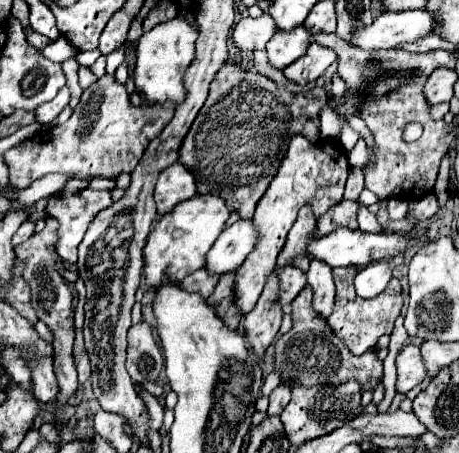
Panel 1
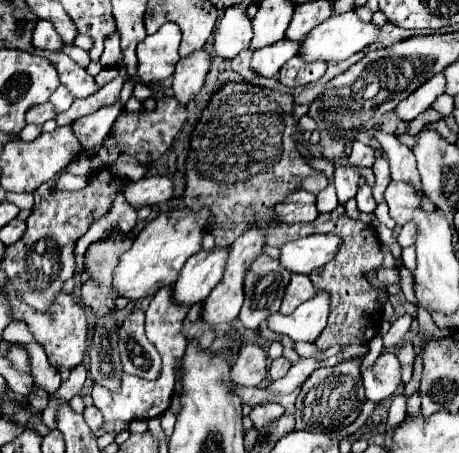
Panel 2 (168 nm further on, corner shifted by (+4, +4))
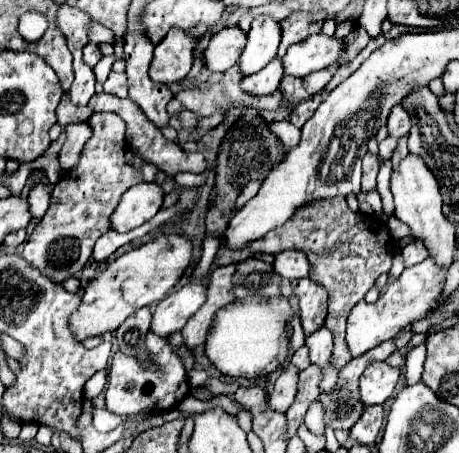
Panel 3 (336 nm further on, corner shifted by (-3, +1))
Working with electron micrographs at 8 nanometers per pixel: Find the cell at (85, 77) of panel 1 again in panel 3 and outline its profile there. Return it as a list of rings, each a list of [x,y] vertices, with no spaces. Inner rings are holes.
[[[86,44],[86,46],[84,46],[84,62],[86,62],[88,66],[94,68],[94,64],[96,64],[100,58],[102,58],[102,52],[100,52],[98,44]]]

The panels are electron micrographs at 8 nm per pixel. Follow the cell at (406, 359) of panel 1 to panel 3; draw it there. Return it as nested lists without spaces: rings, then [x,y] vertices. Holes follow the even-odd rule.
[[[386,362],[370,364],[360,376],[360,402],[364,406],[384,404],[390,398],[398,378],[400,378],[398,368],[392,368]]]

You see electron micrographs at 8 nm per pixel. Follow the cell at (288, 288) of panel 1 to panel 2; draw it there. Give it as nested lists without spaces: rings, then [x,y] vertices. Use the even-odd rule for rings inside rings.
[[[259,255],[245,275],[245,303],[239,321],[247,329],[257,329],[269,315],[277,313],[289,279],[291,271],[287,271],[277,259]]]

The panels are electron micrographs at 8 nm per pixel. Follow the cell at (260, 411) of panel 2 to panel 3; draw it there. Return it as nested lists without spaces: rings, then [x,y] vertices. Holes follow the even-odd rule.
[[[286,364],[284,366],[284,372],[280,374],[280,378],[274,384],[274,392],[268,396],[270,408],[274,408],[278,412],[286,412],[288,410],[288,406],[292,404],[292,400],[296,396],[298,374],[300,374],[300,370],[294,364]]]

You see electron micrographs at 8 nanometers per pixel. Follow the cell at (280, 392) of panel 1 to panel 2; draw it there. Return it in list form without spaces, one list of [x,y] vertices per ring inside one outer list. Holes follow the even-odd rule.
[[[285,357],[275,359],[275,361],[271,363],[271,369],[269,369],[271,379],[281,379],[281,377],[285,377],[287,371],[289,371],[289,367],[291,367],[291,363],[289,363]]]

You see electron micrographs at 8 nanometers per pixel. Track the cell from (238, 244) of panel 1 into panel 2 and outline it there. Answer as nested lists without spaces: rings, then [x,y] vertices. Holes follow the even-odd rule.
[[[213,247],[211,251],[209,249],[201,249],[199,253],[195,253],[185,263],[185,267],[179,273],[179,279],[175,281],[175,297],[177,297],[177,301],[185,301],[187,305],[193,305],[193,303],[199,303],[199,301],[207,299],[211,289],[223,277],[223,271],[225,271],[225,265],[227,265],[227,259],[229,259],[229,251],[231,251],[229,247]]]

